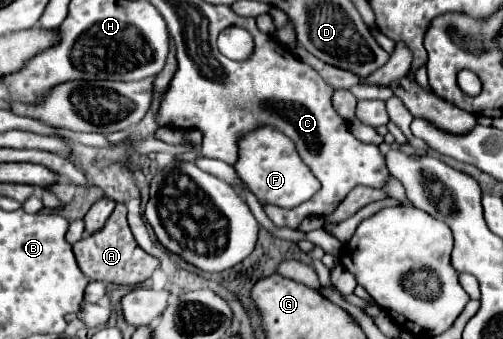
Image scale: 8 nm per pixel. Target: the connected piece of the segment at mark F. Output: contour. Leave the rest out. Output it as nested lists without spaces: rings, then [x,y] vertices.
[[[261,127],[241,139],[235,171],[243,179],[243,183],[257,195],[259,203],[273,203],[279,207],[297,207],[303,201],[311,199],[321,187],[309,167],[301,163],[293,141],[273,127]]]

